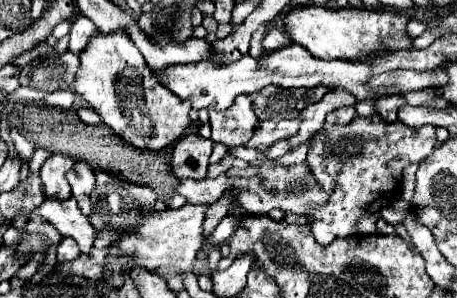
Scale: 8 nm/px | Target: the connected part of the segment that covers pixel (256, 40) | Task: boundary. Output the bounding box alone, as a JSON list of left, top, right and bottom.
[249,25,267,59]

